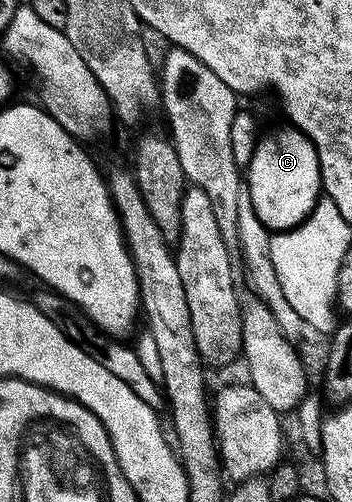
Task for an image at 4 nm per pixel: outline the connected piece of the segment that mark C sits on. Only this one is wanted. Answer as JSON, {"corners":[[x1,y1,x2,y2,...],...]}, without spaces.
{"corners":[[290,130,264,134,255,146,251,163,245,168,245,189,251,194,253,209,272,233,291,231,304,223,321,197,323,178,315,146,302,131]]}

